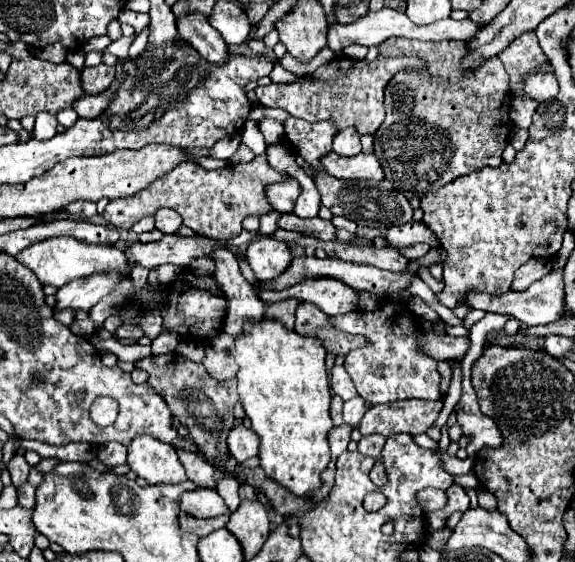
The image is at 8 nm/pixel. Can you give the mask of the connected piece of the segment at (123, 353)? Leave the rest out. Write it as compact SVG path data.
M94 332L90 341L99 352L113 352L123 362L137 362L139 358L151 356L151 346L143 346L143 344L129 344L127 346L127 344L121 344L119 340L115 340L115 338L101 340L97 336L97 332Z

